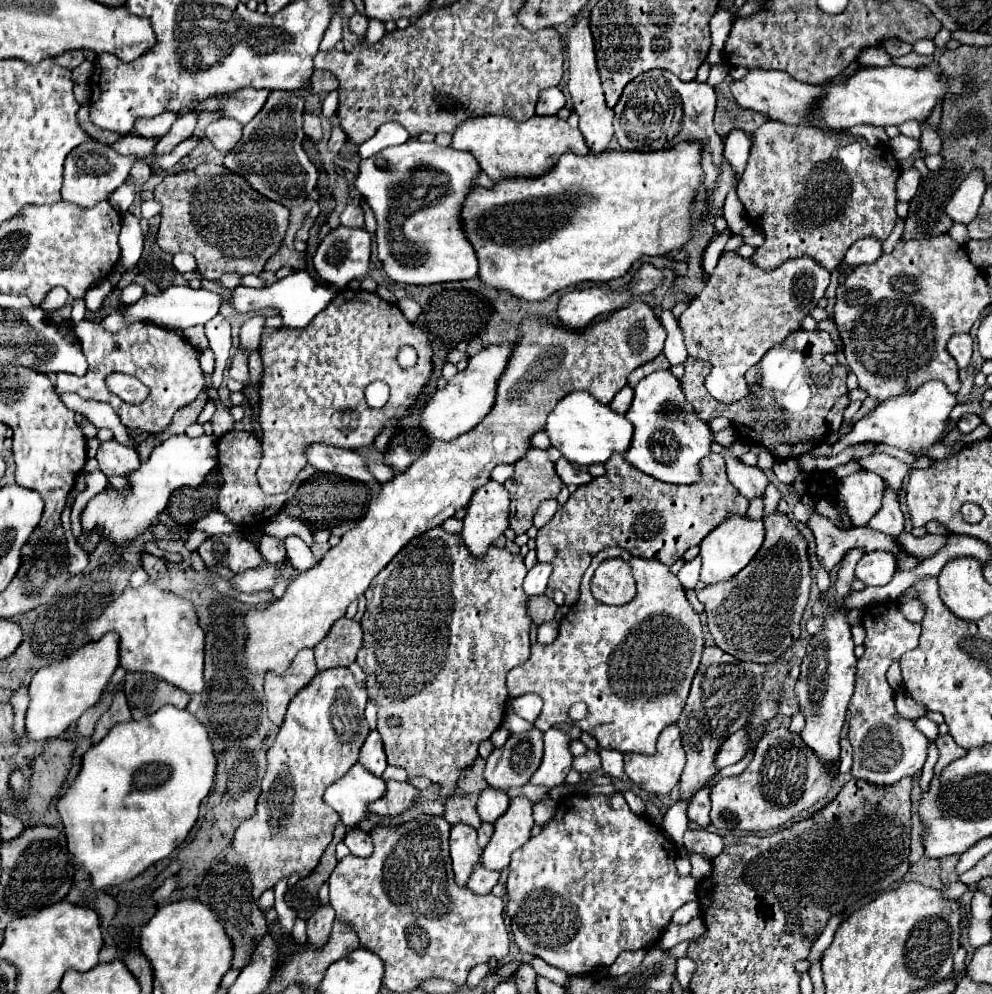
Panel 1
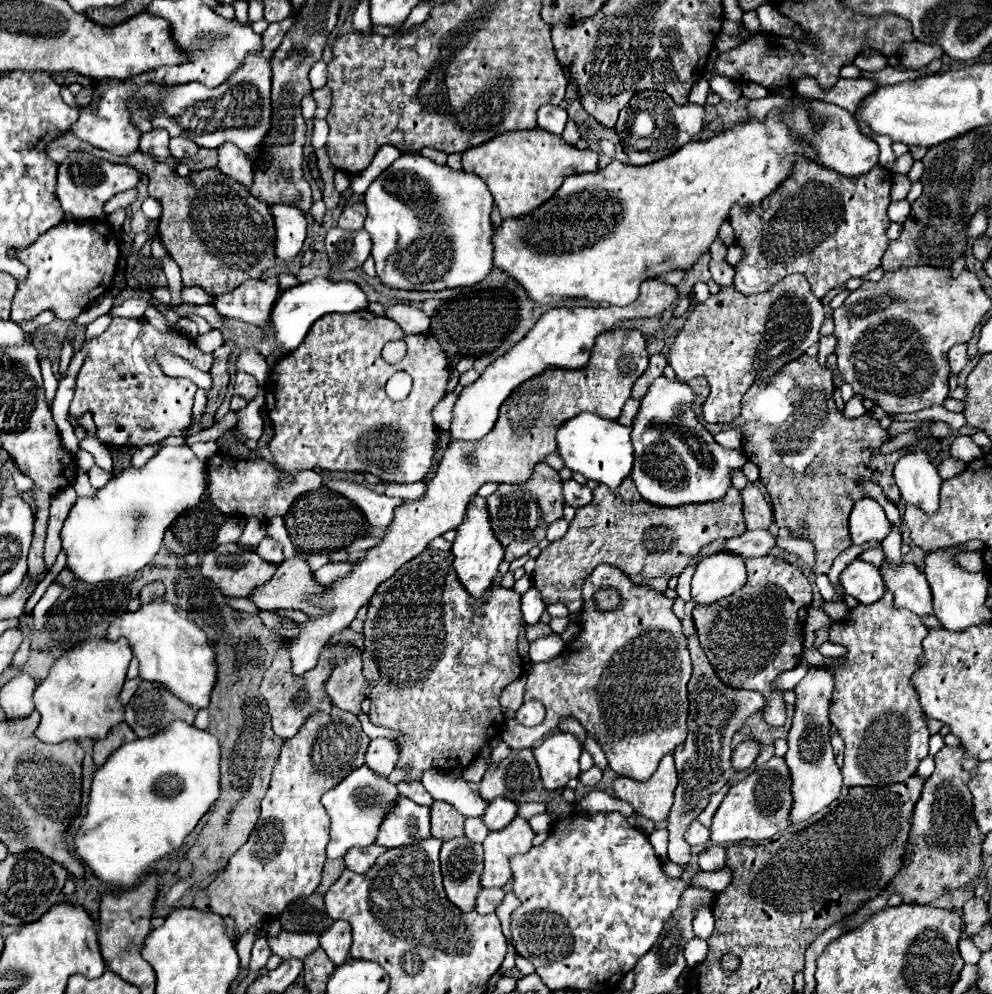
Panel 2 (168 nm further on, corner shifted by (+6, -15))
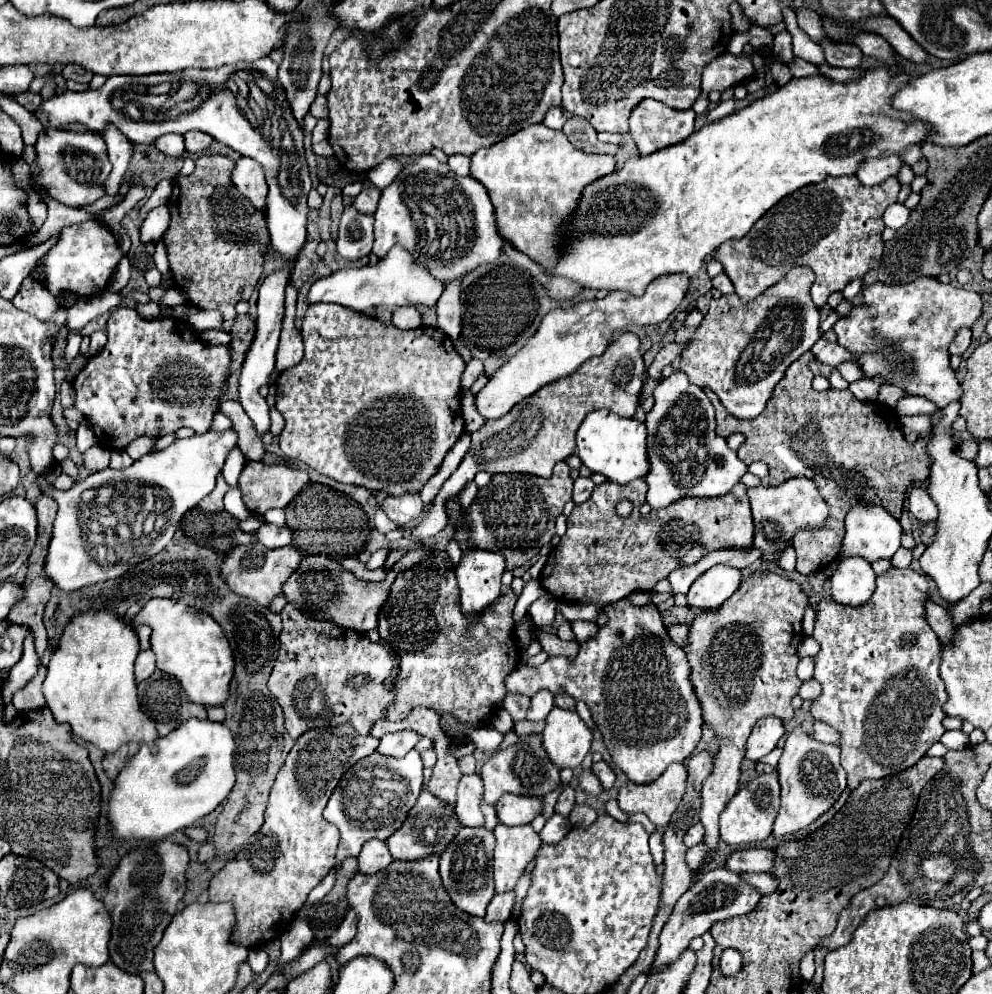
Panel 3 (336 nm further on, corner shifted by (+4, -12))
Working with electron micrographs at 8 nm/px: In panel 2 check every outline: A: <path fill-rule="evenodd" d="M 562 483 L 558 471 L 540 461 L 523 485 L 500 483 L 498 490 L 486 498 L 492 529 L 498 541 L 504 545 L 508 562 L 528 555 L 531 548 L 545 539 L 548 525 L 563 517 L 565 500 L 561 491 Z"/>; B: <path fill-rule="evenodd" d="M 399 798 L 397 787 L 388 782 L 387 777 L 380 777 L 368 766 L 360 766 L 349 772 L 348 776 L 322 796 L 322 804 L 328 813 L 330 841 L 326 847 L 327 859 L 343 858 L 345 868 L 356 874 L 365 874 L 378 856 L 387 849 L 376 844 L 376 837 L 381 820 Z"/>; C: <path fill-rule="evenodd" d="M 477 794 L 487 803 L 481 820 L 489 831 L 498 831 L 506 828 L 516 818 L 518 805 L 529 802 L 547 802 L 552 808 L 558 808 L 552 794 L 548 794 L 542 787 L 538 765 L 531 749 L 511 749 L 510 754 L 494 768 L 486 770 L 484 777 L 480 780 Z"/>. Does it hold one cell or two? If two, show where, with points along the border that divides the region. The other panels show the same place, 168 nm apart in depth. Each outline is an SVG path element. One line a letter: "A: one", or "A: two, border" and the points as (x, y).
A: one
B: two, border (374, 843), (372, 842), (366, 846), (354, 846), (343, 857)
C: two, border (487, 803), (500, 796), (510, 799), (517, 805)

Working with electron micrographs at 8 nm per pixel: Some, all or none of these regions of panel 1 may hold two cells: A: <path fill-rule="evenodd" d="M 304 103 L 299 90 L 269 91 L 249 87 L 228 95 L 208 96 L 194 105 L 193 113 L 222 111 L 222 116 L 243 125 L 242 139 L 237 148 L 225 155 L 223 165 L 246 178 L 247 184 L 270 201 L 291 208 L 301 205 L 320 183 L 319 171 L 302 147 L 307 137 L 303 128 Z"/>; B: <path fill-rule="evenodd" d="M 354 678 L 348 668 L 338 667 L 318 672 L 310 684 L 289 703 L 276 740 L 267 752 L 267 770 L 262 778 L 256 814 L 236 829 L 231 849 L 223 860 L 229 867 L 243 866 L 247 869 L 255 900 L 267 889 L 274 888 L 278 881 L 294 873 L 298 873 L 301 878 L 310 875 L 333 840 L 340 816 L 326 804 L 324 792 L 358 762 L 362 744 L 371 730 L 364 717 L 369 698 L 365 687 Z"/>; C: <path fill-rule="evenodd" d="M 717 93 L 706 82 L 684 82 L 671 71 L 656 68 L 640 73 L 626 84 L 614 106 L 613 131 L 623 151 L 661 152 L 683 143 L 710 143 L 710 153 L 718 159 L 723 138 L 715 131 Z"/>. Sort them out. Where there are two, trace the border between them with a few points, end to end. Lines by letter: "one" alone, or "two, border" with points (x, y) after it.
A: two, border (269, 91), (261, 108), (243, 126)
B: one
C: one

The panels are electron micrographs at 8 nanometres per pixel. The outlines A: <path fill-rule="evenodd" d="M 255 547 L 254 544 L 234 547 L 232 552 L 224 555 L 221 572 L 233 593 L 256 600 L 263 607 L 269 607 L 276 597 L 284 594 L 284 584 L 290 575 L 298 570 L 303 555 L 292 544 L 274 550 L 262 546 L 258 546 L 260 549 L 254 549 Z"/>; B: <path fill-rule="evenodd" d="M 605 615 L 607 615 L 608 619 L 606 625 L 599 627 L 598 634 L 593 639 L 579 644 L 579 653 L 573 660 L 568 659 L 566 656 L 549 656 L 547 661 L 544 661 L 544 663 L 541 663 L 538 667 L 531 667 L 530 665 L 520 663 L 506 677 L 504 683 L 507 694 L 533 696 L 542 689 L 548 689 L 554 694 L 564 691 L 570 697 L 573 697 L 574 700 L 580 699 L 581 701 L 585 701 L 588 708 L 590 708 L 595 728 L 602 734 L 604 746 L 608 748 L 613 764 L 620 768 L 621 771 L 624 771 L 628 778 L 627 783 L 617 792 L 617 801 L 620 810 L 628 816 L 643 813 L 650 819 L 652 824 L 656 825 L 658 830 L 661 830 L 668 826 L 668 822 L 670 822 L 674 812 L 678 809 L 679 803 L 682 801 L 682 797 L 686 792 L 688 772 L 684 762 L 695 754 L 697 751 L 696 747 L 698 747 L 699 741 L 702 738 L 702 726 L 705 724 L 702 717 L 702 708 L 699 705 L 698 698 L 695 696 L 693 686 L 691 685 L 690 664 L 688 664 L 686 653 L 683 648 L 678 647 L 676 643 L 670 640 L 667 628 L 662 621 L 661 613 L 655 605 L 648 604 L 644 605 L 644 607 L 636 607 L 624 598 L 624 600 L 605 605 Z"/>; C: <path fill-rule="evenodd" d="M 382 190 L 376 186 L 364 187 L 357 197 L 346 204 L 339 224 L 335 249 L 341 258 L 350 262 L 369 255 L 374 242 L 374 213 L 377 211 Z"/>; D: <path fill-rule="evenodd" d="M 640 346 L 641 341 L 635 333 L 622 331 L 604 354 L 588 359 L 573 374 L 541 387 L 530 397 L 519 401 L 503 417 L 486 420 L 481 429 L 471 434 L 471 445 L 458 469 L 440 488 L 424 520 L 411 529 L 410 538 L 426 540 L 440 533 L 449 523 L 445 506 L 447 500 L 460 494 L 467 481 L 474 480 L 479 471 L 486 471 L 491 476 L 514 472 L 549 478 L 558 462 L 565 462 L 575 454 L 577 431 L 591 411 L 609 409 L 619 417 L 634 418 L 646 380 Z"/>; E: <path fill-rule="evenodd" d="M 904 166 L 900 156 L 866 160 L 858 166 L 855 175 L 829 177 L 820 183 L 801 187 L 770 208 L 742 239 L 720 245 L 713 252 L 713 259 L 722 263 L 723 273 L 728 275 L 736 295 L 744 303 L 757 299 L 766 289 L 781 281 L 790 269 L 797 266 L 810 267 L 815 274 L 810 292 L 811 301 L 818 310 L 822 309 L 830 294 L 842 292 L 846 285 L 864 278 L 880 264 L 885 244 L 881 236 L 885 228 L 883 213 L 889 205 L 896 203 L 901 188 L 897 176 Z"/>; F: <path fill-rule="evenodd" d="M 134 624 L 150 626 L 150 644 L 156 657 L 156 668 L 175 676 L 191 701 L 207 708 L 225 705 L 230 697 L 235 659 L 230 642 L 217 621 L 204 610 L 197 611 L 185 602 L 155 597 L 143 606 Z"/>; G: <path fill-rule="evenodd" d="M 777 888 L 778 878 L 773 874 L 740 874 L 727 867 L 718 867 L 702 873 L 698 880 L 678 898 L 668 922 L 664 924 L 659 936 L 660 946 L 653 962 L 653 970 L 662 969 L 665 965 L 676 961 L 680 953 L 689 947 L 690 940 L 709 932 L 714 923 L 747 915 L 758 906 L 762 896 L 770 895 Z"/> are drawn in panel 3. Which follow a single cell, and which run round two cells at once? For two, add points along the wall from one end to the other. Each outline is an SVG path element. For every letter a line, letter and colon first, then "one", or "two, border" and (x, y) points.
A: one
B: two, border (683, 763), (673, 762), (656, 780), (645, 784), (638, 784), (628, 780)
C: two, border (351, 202), (362, 212), (373, 216)
D: one
E: two, border (855, 175), (863, 184), (870, 187), (892, 176), (896, 178)
F: one
G: two, border (741, 874), (751, 885), (762, 895)

